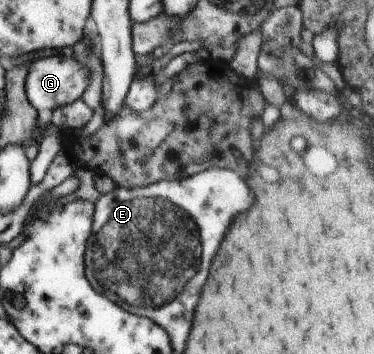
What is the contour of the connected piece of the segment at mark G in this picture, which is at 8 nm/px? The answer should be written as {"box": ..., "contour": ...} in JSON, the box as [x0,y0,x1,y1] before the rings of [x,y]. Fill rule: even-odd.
{"box":[25,54,89,113],"contour":[[[58,54],[32,62],[25,80],[25,91],[30,104],[38,113],[44,110],[52,112],[54,109],[80,99],[88,85],[89,68],[72,57]]]}

